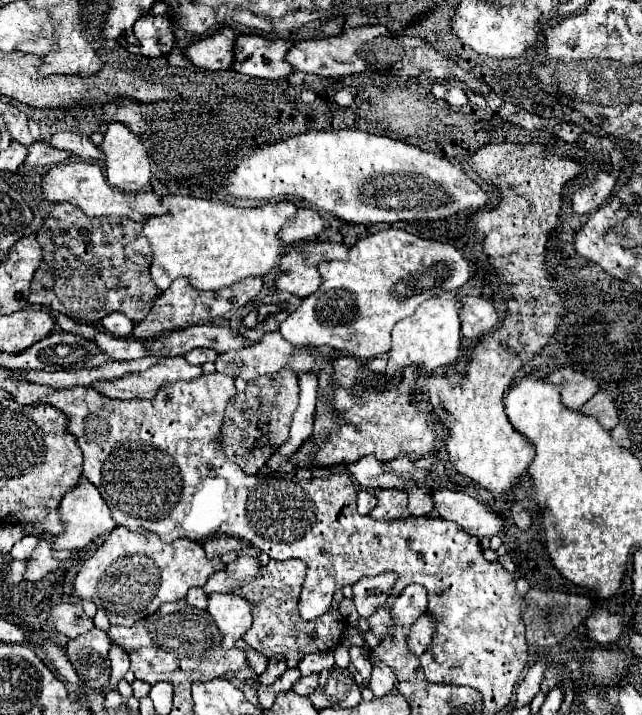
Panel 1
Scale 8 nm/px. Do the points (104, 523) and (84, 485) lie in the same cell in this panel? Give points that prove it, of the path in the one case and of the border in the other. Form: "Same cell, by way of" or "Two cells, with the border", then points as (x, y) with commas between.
Same cell, by way of (91, 504)

